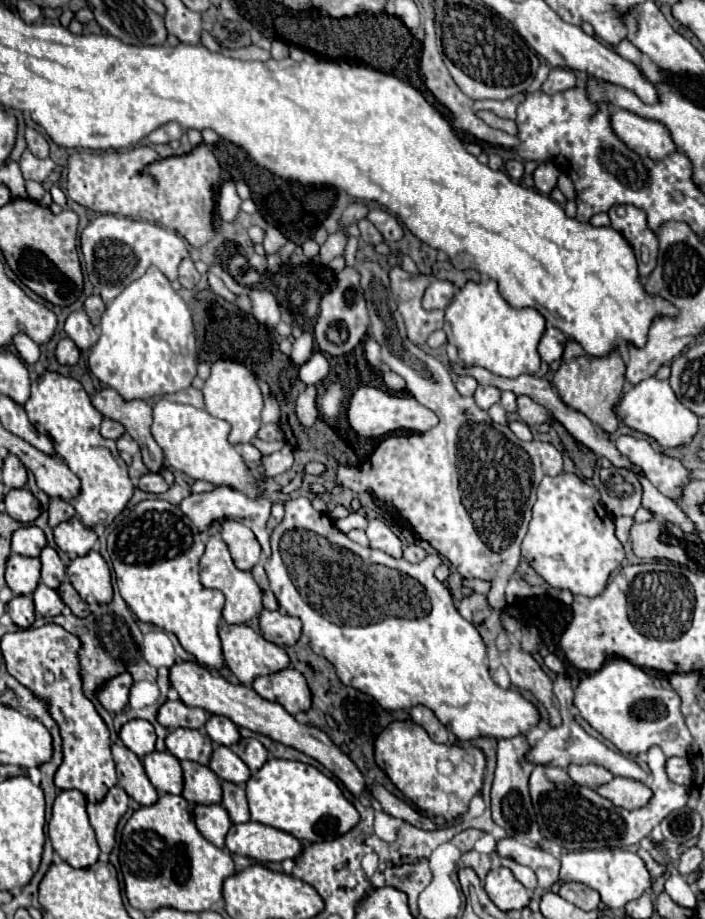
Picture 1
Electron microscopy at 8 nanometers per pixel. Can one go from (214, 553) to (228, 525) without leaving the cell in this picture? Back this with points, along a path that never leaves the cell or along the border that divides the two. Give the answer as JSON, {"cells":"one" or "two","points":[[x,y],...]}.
{"cells":"two","points":[[218,533],[225,541],[225,544],[227,544],[235,566],[239,570],[251,573]]}

